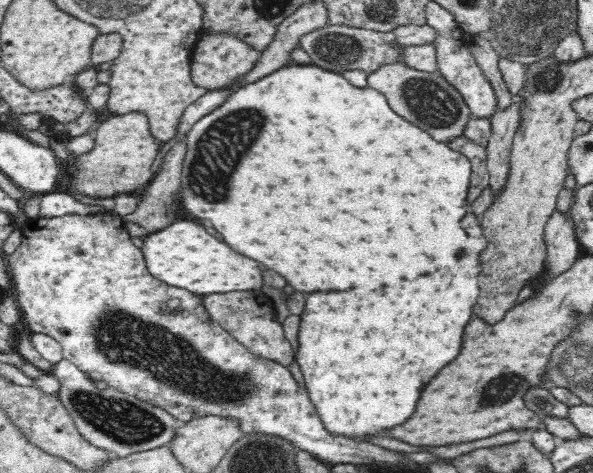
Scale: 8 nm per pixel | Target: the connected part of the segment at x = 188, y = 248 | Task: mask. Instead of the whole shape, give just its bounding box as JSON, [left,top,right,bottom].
[140,222,263,296]

